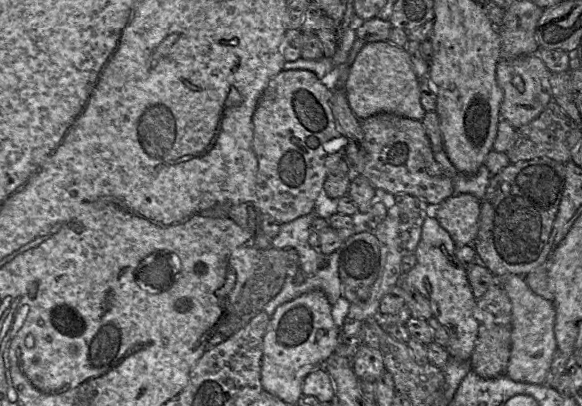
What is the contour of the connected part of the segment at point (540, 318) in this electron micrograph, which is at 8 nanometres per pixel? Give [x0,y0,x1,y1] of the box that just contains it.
[496,275,557,384]

